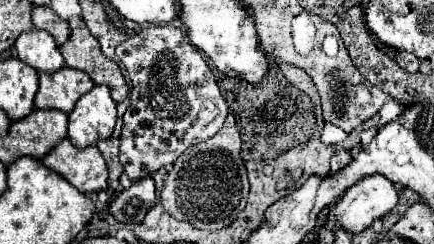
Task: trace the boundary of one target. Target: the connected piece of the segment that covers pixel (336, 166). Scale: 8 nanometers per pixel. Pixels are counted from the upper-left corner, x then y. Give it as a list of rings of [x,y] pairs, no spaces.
[[[341,149],[336,152],[330,161],[331,174],[335,174],[343,169],[347,164],[351,162],[351,160],[352,157],[348,150]]]

